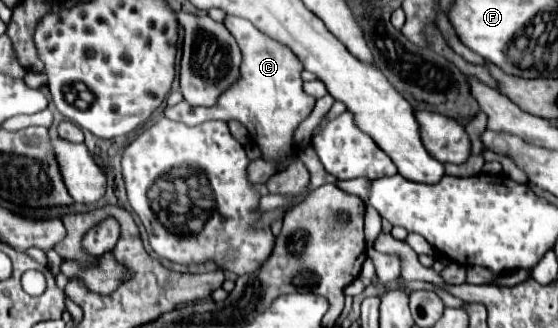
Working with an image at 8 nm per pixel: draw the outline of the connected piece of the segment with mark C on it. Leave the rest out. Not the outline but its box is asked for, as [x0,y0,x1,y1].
[165,17,315,173]

